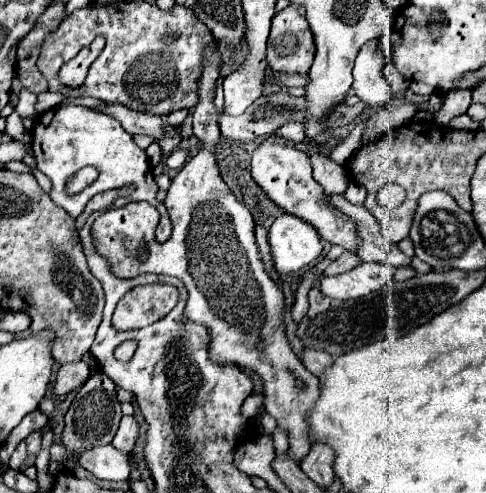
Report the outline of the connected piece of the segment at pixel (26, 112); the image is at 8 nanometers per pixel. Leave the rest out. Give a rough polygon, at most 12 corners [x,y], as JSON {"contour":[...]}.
{"contour":[[20,92],[16,112],[22,118],[36,116],[36,94]]}

